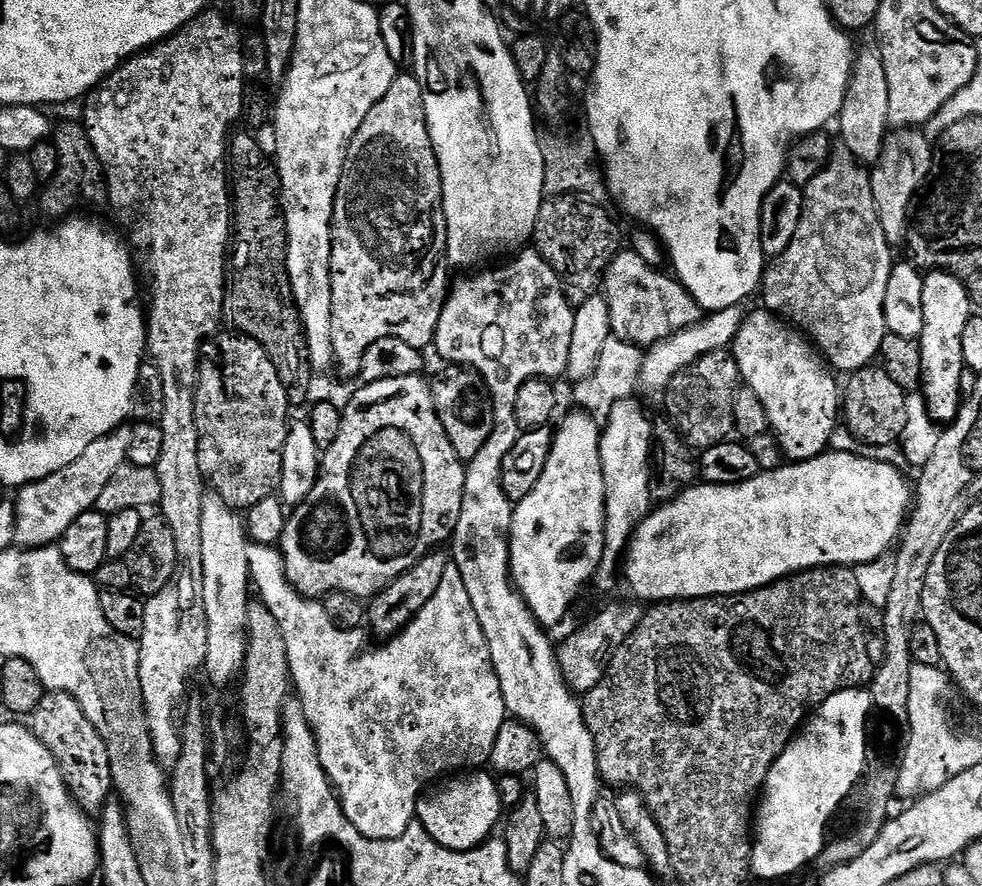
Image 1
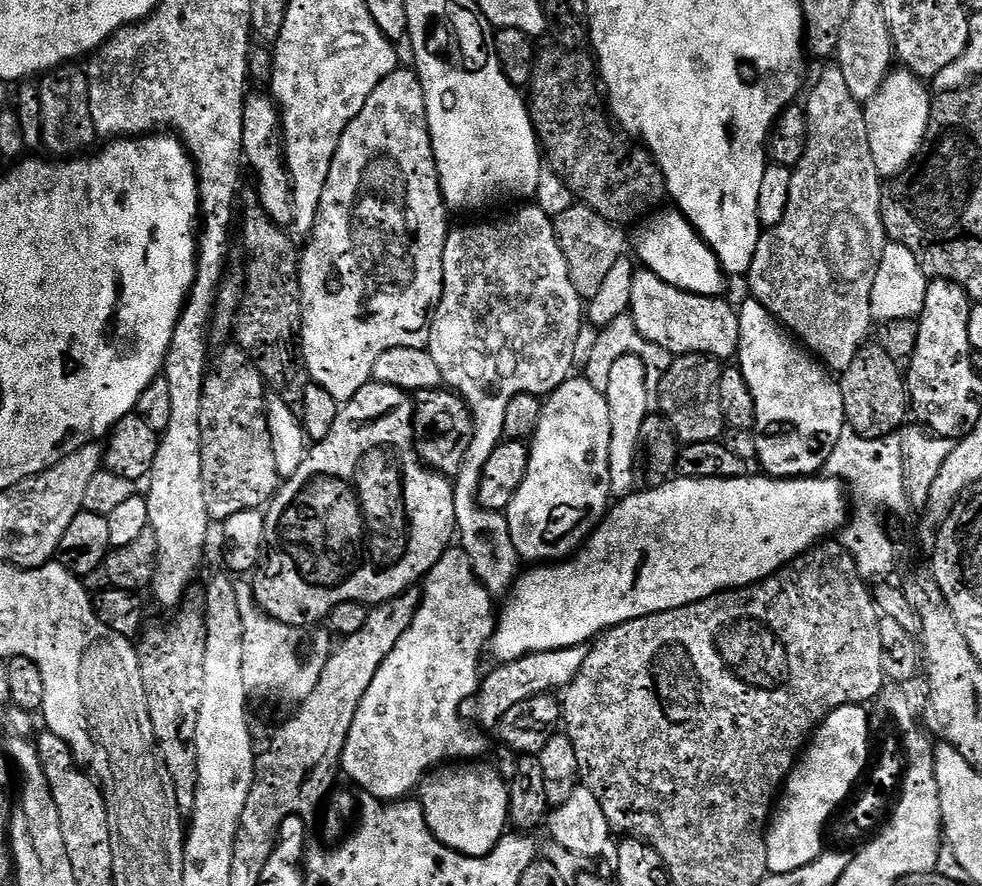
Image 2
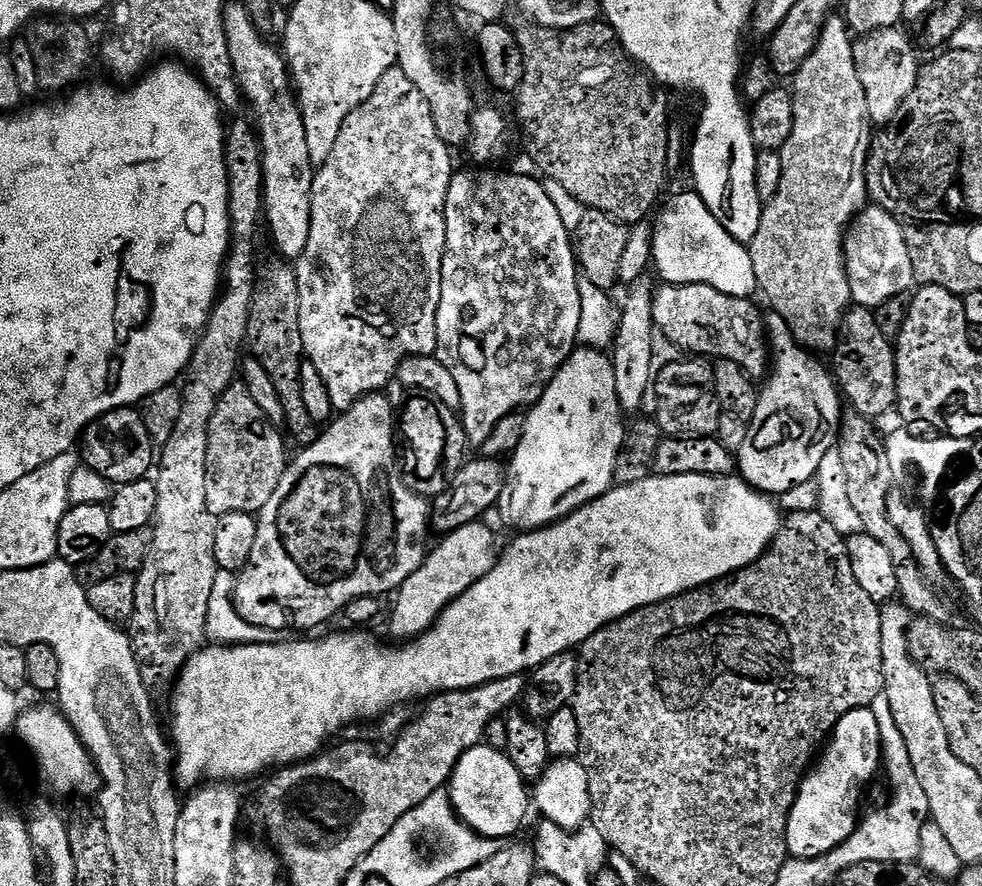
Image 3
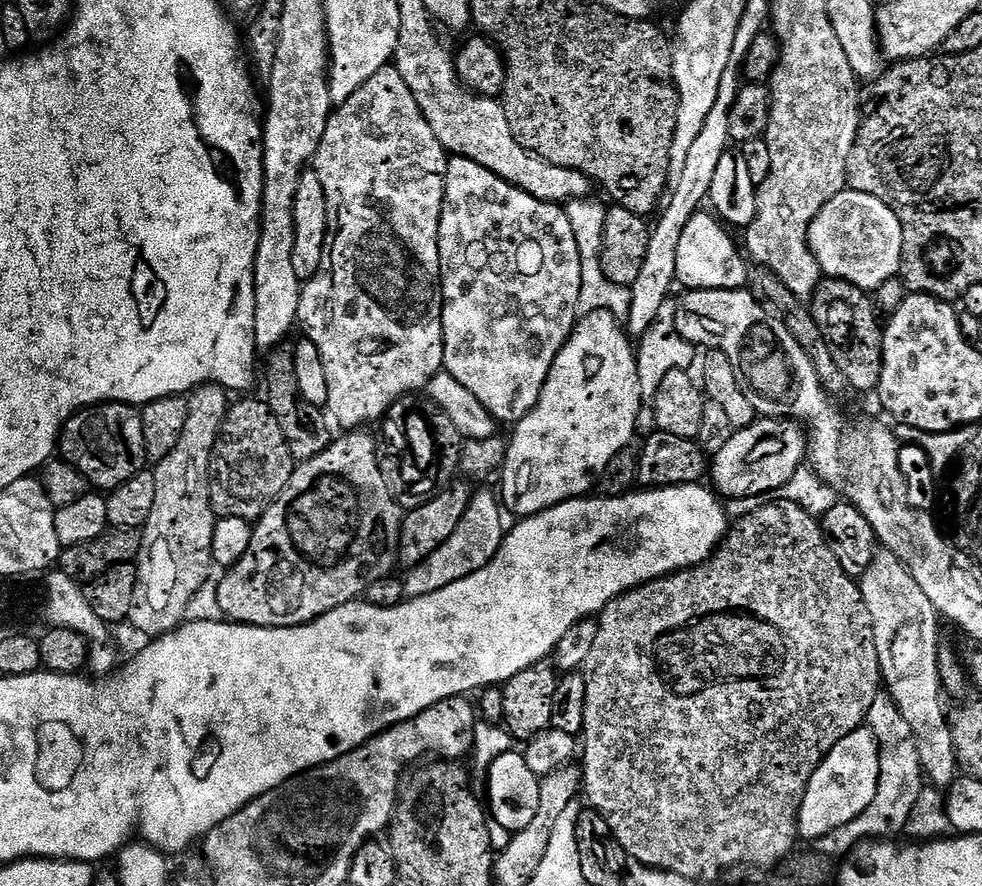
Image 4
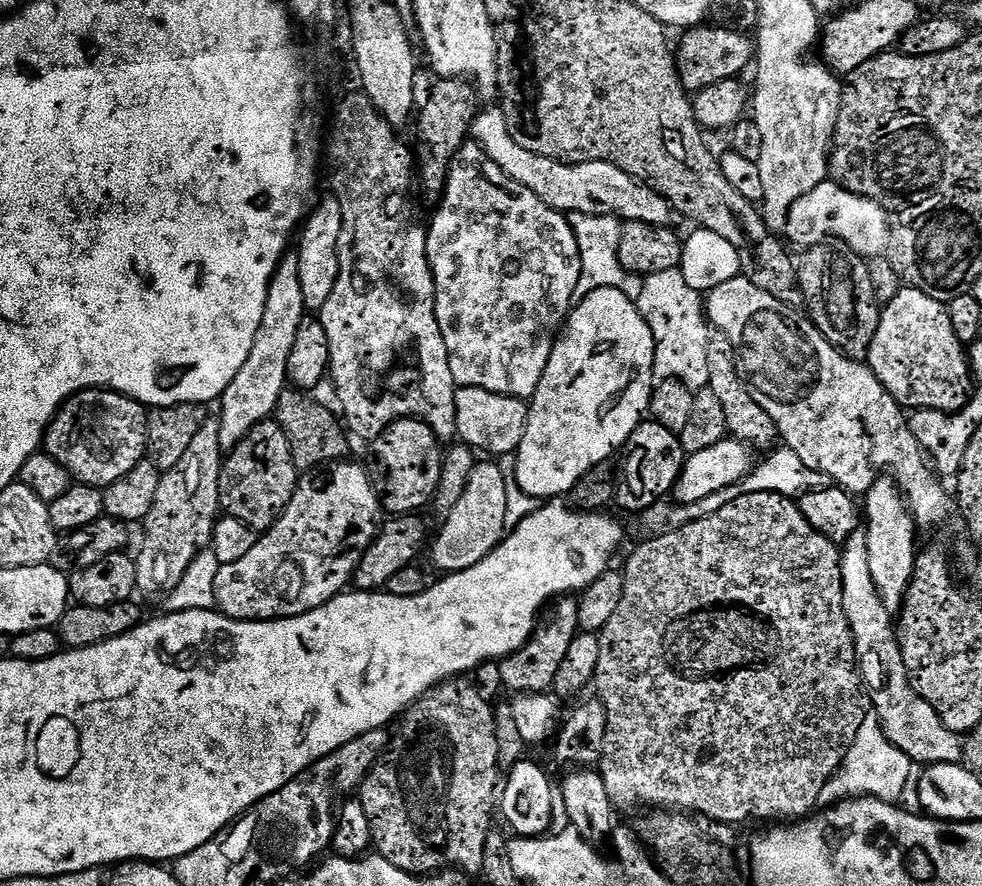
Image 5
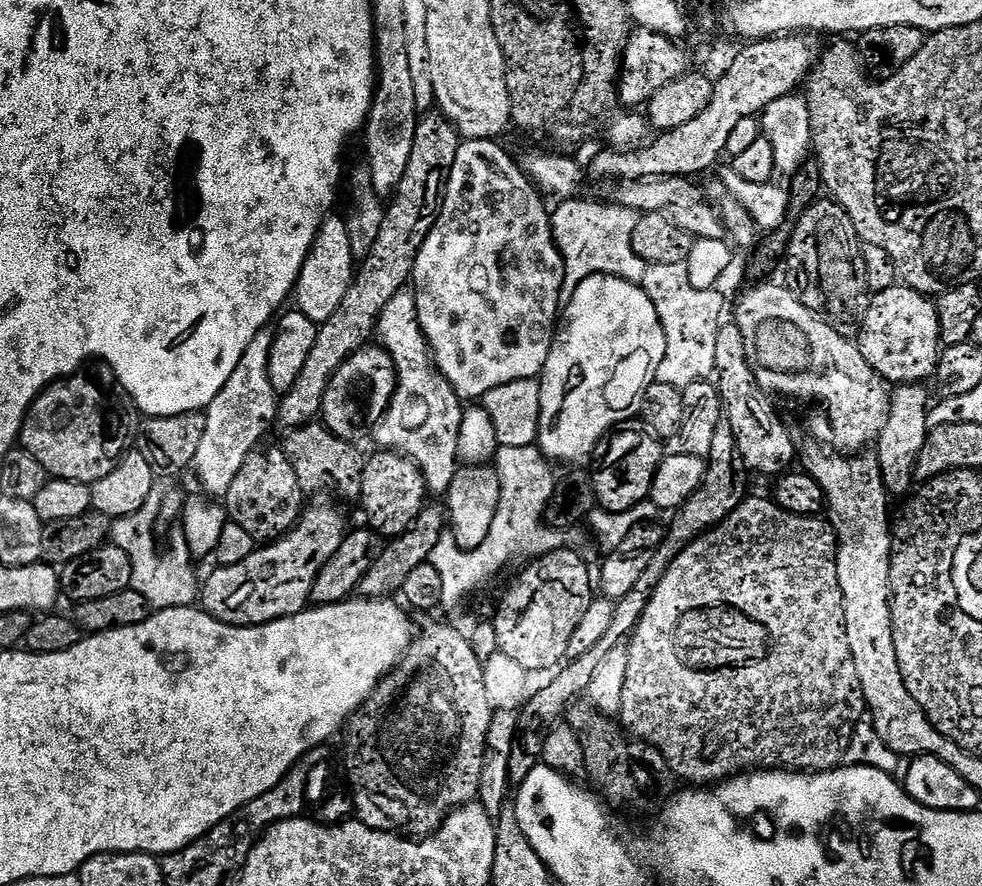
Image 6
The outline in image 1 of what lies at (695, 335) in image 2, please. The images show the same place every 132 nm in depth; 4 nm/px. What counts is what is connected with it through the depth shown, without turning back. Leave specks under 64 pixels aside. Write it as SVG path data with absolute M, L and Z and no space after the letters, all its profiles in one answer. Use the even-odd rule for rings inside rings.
M622 250L610 262L602 295L610 306L612 335L637 346L651 346L694 326L702 318L700 303L667 271L648 264L635 250Z

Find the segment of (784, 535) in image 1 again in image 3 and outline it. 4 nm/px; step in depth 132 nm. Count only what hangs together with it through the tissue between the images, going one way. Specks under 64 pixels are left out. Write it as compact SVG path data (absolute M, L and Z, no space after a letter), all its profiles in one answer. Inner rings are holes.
M686 474L685 476L658 476L658 475L650 475L647 476L642 482L634 482L633 484L622 484L619 486L613 486L608 489L607 494L605 496L599 496L597 500L594 502L590 502L586 506L582 506L578 509L577 512L572 512L567 518L564 520L560 520L557 524L548 524L544 528L535 528L532 532L525 532L523 534L517 535L515 538L516 541L513 542L512 545L509 546L508 549L501 551L499 555L496 557L496 565L490 570L490 574L486 574L481 578L478 582L474 582L474 586L470 586L470 590L466 590L465 592L458 597L453 604L448 604L446 606L446 610L442 615L435 620L428 629L427 632L423 632L422 635L415 637L411 642L404 642L404 645L401 648L387 648L384 644L379 644L378 641L375 640L374 637L371 636L370 633L366 632L368 630L348 630L352 632L336 632L333 636L328 636L325 640L288 640L285 644L282 642L275 642L269 644L234 644L227 645L222 643L217 643L215 646L205 646L200 649L199 652L196 652L191 656L186 663L184 663L184 668L180 671L180 675L178 679L175 681L174 687L171 689L172 692L172 736L170 732L170 740L174 745L174 780L177 785L181 789L188 788L187 790L195 789L197 786L203 785L205 781L208 782L237 782L236 780L244 780L247 776L256 776L259 772L267 773L269 770L275 769L277 766L291 766L297 762L303 762L319 753L321 749L325 747L329 743L328 736L332 736L335 732L340 732L343 730L347 724L352 724L356 719L360 720L372 720L377 716L377 718L383 717L385 714L391 713L393 710L399 709L396 708L399 704L404 704L407 700L412 700L415 696L424 696L423 698L431 697L433 694L439 694L442 692L457 692L458 690L462 690L463 688L477 688L478 686L482 686L486 682L490 682L491 680L497 680L498 678L506 678L507 676L518 676L521 674L531 673L533 668L537 668L539 664L542 662L546 662L550 658L554 658L558 654L562 654L563 652L567 652L569 650L575 649L577 646L586 643L589 638L592 637L595 632L600 628L605 628L606 625L612 624L615 620L620 620L626 614L630 614L634 610L638 610L639 608L645 608L646 606L650 606L651 604L657 604L658 602L662 602L663 600L668 600L672 596L680 596L684 592L689 592L690 590L694 590L695 588L700 588L704 584L713 584L715 580L720 580L724 576L730 576L734 572L741 572L744 568L749 568L752 563L757 560L757 558L768 548L768 545L772 543L772 538L776 535L776 532L781 526L782 523L782 512L779 507L775 503L772 504L767 495L761 494L756 491L756 489L751 488L744 479L742 479L739 475L729 474L726 476L699 476L698 474Z

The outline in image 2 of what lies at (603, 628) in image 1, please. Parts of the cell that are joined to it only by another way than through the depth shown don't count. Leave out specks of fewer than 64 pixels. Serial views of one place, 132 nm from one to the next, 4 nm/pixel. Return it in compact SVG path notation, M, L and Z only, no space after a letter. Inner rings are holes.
M579 644L569 648L535 652L523 656L521 660L510 660L496 666L500 668L494 669L489 676L487 673L481 679L480 690L474 700L476 716L481 720L479 723L485 729L495 729L506 714L506 710L510 710L510 706L518 706L518 702L526 702L526 698L555 693L557 691L555 688L567 689L568 685L574 682L574 678L578 678L578 670L582 670L588 657L588 650L588 644Z

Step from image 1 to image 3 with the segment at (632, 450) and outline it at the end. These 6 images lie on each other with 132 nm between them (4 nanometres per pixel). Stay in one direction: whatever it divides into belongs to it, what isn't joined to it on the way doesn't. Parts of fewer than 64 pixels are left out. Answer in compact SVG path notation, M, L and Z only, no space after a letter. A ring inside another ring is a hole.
M643 276L629 283L626 300L622 302L619 330L610 350L610 359L615 368L615 390L621 409L628 414L641 406L654 380L652 364L656 327L653 322L653 298L656 288L649 278Z

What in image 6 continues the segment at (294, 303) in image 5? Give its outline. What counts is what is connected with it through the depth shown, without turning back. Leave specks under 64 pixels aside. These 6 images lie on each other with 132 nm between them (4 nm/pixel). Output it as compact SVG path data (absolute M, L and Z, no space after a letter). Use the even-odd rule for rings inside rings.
M265 330L254 334L254 342L246 346L242 362L230 374L226 386L208 403L206 409L206 434L202 434L202 443L198 445L198 454L194 465L196 480L200 483L199 491L208 498L222 498L230 490L242 462L255 448L261 447L268 427L273 427L276 418L278 394L270 386L268 363L272 332Z

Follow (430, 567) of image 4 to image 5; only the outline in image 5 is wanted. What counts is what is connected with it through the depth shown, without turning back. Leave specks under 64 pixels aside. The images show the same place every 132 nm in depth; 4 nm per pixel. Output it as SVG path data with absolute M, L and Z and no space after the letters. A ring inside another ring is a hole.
M477 463L470 474L470 482L466 482L466 494L462 494L462 498L458 498L458 506L454 506L454 510L443 517L441 524L444 525L431 541L432 564L440 574L461 572L470 570L470 566L478 566L478 562L493 552L506 535L504 523L510 484L499 463L488 463L492 464Z

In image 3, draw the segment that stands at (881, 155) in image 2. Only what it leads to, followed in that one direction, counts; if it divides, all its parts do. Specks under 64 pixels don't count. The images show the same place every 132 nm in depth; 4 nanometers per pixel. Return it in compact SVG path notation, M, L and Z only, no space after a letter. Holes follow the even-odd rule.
M894 27L870 32L857 39L852 46L858 78L862 82L862 90L866 90L868 118L873 125L876 123L876 126L892 123L896 111L916 85L916 52L900 31L899 27Z

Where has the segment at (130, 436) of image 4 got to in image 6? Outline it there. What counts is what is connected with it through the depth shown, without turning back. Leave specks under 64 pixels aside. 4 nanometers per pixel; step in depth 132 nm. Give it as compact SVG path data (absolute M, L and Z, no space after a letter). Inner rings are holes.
M84 374L66 376L49 384L37 396L34 403L28 407L24 424L20 428L19 447L25 448L48 471L49 477L57 480L73 480L89 486L98 482L98 478L106 478L110 470L120 461L126 451L124 432L119 428L120 416L112 409L110 401L104 397L104 392L92 380L87 380Z

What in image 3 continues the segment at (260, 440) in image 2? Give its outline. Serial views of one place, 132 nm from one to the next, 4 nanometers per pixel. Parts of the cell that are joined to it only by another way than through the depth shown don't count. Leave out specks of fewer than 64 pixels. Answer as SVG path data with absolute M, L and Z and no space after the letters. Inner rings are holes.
M237 382L231 384L222 394L218 406L214 406L214 416L210 418L208 445L206 446L206 506L218 516L235 512L251 512L259 514L270 502L274 490L278 490L278 482L282 482L282 474L290 463L290 452L284 449L285 437L280 437L281 429L269 420L267 414L254 402L247 384Z

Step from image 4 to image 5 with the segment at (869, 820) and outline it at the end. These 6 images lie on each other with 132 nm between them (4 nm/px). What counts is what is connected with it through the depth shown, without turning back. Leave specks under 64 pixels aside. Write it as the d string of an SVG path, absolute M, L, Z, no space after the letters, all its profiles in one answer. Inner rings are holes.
M867 709L864 713L861 729L854 738L846 758L838 770L823 787L824 795L837 801L856 799L860 796L874 796L880 801L899 803L902 791L908 785L910 766L913 764L908 755L889 742L881 728L881 722L875 709Z

